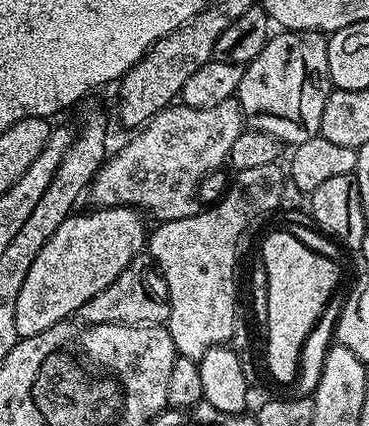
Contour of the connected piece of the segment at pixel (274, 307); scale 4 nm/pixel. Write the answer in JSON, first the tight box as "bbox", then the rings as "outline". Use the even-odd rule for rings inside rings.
{"bbox":[262,230,339,384],"outline":[[[287,230],[270,232],[262,240],[262,264],[266,267],[266,356],[264,355],[264,368],[278,384],[295,383],[298,372],[298,359],[301,348],[309,332],[316,327],[322,312],[330,297],[335,295],[338,284],[339,261],[330,260],[324,254],[309,249],[308,246]]]}

